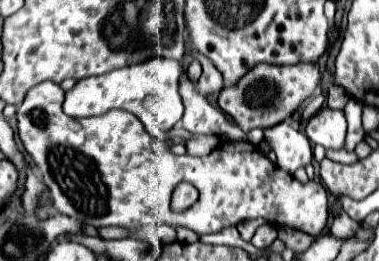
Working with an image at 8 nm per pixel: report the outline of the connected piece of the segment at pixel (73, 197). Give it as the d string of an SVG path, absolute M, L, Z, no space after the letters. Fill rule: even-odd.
M42 81L34 85L18 107L18 129L20 141L38 167L42 181L50 191L54 207L80 223L92 227L116 225L126 229L164 223L172 227L182 225L196 233L216 233L246 219L266 219L276 229L292 227L308 235L320 235L328 223L328 195L322 183L300 183L290 173L270 163L270 159L250 141L224 141L206 157L190 157L188 153L172 155L170 145L166 145L162 139L152 137L133 113L114 109L98 117L70 119L68 115L64 115L62 103L64 89L58 83ZM180 181L192 183L198 189L200 199L188 211L174 213L170 209L170 195Z

